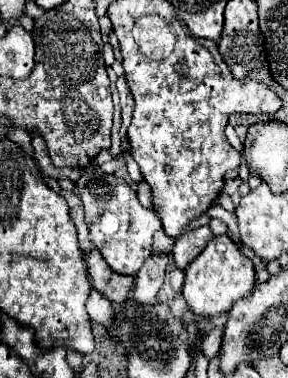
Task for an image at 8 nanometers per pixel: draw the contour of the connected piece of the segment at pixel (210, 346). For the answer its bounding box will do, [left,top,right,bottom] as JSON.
[201,326,223,360]

